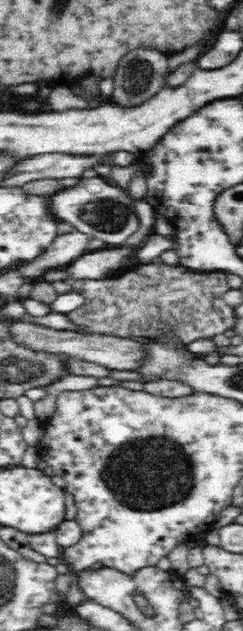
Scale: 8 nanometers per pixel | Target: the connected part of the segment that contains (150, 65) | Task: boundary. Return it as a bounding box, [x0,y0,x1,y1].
[113,46,167,105]

